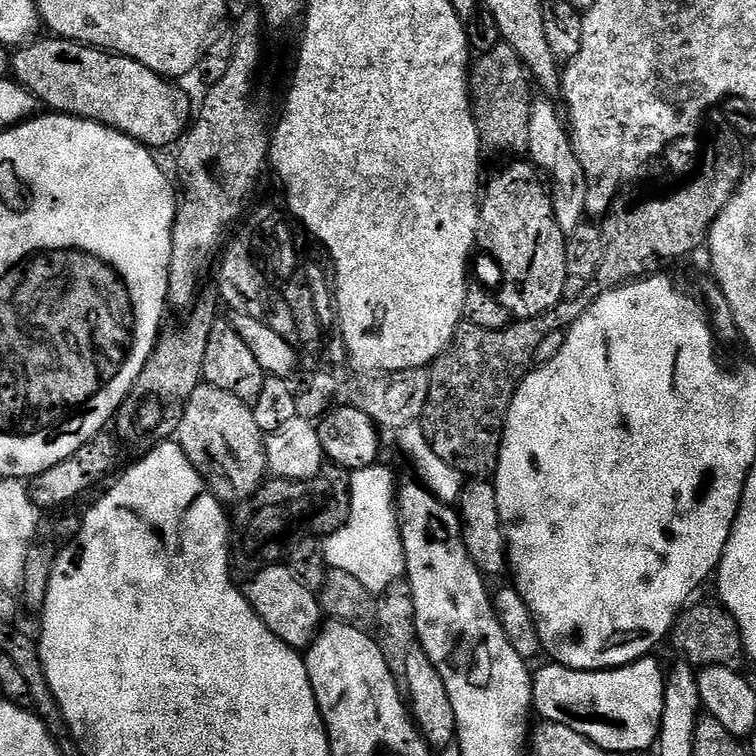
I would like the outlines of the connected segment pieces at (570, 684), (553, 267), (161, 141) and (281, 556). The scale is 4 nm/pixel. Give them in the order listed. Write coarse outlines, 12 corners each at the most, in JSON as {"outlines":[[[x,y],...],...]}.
{"outlines":[[[653,658],[535,669],[532,706],[609,754],[657,743]],[[531,163],[480,201],[476,243],[516,320],[565,299],[568,241]],[[33,39],[10,60],[45,109],[149,150],[194,104],[142,62]],[[349,469],[265,479],[234,532],[279,564],[297,539],[348,521]]]}

